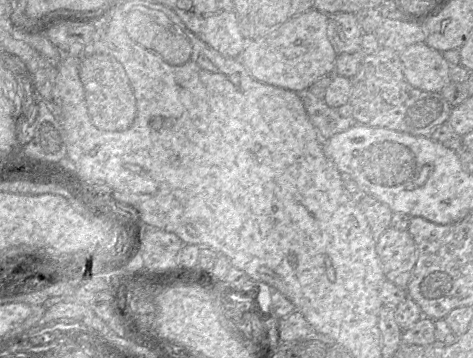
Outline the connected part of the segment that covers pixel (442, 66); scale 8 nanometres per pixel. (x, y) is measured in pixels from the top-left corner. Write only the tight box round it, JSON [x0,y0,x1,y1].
[400,42,451,92]

